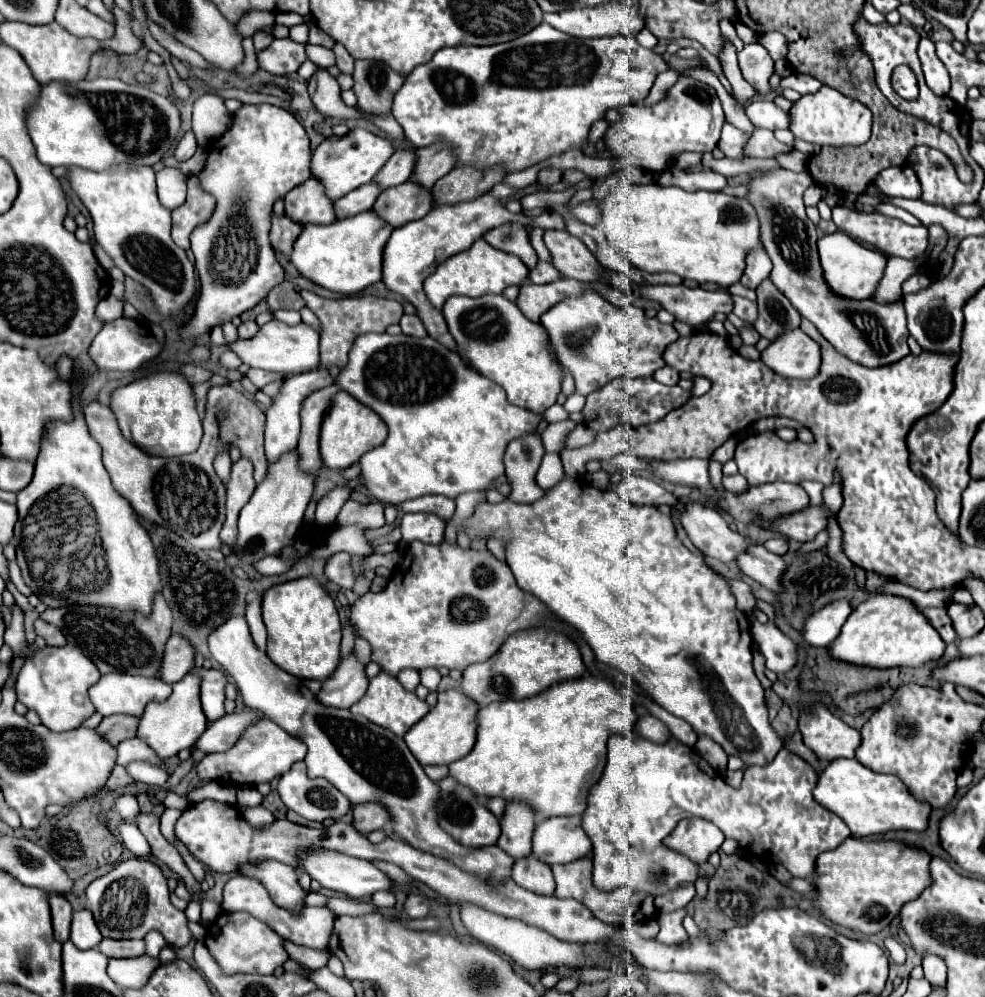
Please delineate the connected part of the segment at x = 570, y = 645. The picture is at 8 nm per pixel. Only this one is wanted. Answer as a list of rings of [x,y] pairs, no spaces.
[[[538,626],[530,630],[518,630],[518,634],[512,634],[492,658],[486,662],[470,664],[462,676],[462,692],[476,700],[480,706],[486,706],[496,700],[530,698],[554,682],[580,678],[584,672],[586,666],[582,662],[580,650],[568,636],[546,626]]]

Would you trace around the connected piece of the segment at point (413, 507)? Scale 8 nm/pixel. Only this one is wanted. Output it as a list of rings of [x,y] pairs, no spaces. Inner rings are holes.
[[[422,496],[422,498],[414,498],[401,504],[401,509],[405,512],[426,512],[436,514],[444,520],[450,520],[454,510],[456,510],[456,502],[446,498],[446,496]]]

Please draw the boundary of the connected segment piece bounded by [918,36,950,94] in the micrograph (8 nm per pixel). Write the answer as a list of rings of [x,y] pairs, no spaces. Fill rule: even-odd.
[[[922,36],[920,38],[918,56],[922,60],[922,70],[924,70],[924,76],[926,76],[928,86],[936,94],[946,94],[950,90],[950,78],[948,78],[946,68],[942,66],[942,62],[938,60],[938,56],[934,52],[934,42],[928,36]]]

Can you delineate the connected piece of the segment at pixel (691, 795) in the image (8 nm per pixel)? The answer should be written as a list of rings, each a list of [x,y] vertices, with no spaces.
[[[614,734],[608,740],[608,762],[604,774],[590,788],[588,808],[582,816],[582,826],[594,844],[592,882],[598,890],[626,886],[630,890],[652,894],[654,898],[686,884],[694,884],[698,880],[698,866],[684,854],[672,852],[664,844],[664,838],[670,836],[676,824],[688,816],[702,816],[714,822],[724,836],[738,840],[740,846],[752,856],[760,856],[770,864],[784,864],[796,878],[810,878],[816,872],[818,854],[838,848],[840,842],[850,836],[850,830],[842,818],[812,800],[816,778],[816,770],[804,758],[782,748],[766,766],[750,766],[744,772],[742,786],[732,788],[726,784],[722,774],[718,774],[712,766],[706,766],[692,748],[684,746],[676,738],[670,738],[666,744],[654,744],[640,736],[632,740],[628,736]]]

